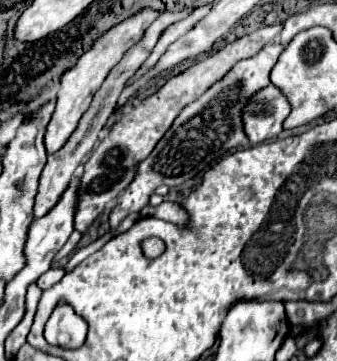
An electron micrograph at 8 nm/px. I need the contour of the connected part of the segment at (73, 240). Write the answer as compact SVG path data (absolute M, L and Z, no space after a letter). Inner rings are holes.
M74 230L73 233L71 233L71 237L69 237L69 241L67 241L67 243L61 247L61 251L55 255L53 263L59 263L59 261L65 259L67 255L71 255L71 251L76 248L79 239L81 239L81 233L77 233L77 230Z

